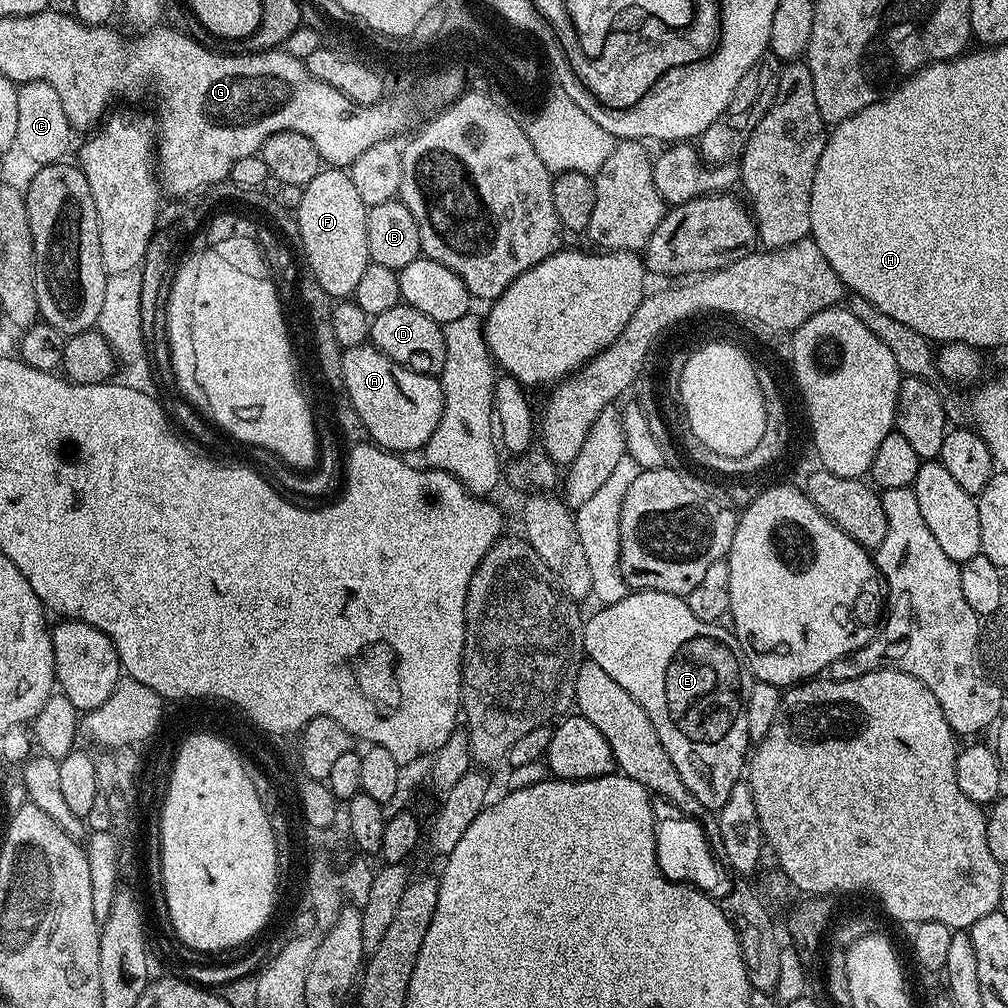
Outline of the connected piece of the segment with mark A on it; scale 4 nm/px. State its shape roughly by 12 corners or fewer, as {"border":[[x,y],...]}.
{"border":[[366,343],[344,349],[343,391],[367,439],[419,453],[438,430],[437,377]]}

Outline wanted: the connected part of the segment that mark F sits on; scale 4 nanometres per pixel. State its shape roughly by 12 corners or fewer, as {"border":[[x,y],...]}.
{"border":[[325,167],[294,209],[307,271],[351,297],[370,263],[368,205]]}

